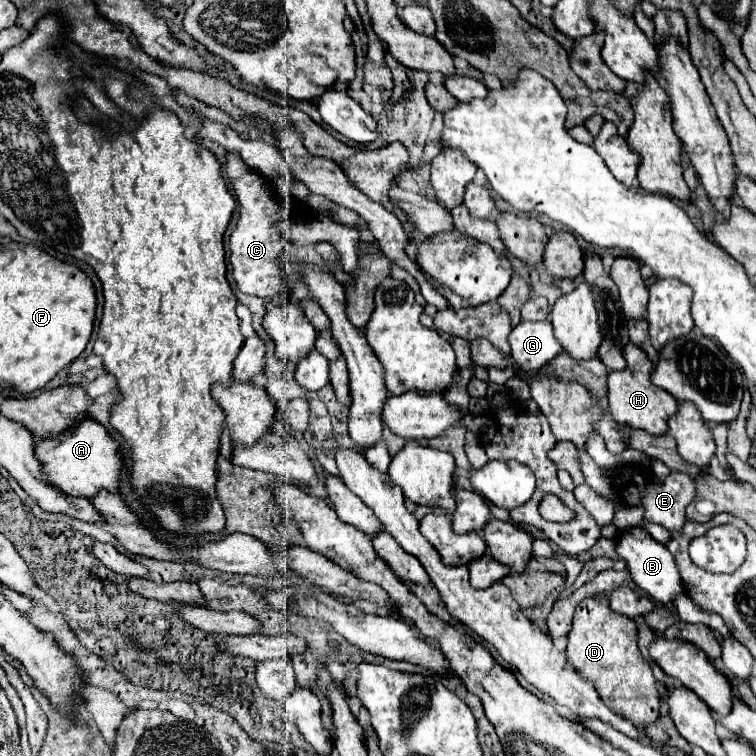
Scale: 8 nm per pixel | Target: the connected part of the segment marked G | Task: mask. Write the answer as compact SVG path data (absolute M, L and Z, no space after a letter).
M548 320L544 322L520 322L508 336L512 348L512 360L522 370L536 370L560 354L562 346L554 338L554 328Z

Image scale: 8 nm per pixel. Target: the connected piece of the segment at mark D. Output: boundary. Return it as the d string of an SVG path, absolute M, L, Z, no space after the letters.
M604 594L584 598L576 606L574 624L568 634L566 654L570 664L588 680L596 684L600 698L624 718L632 720L638 728L656 722L660 692L650 664L640 656L636 644L636 622L610 610L608 598Z

